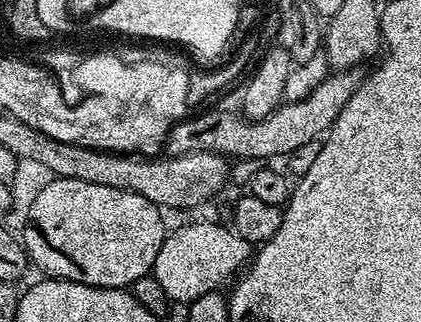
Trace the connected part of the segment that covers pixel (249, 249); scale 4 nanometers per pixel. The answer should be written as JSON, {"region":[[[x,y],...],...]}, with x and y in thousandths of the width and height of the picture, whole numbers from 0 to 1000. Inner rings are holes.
{"region":[[[463,689],[416,708],[392,730],[363,826],[361,860],[375,870],[401,935],[413,944],[449,944],[489,910],[515,904],[603,789],[603,758],[577,745],[549,705],[508,689]]]}

